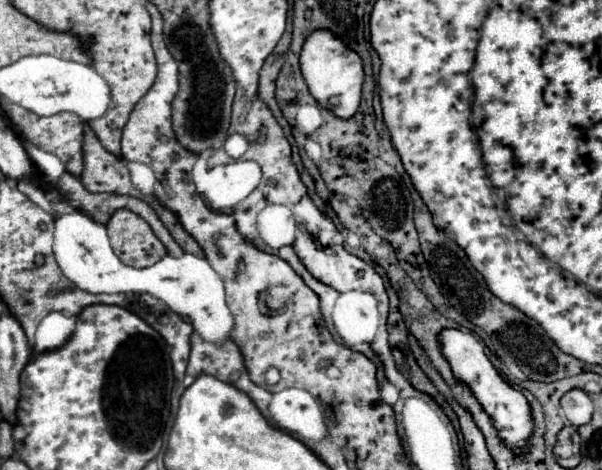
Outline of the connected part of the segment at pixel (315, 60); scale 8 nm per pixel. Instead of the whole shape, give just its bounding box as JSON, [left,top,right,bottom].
[300,31,362,119]

